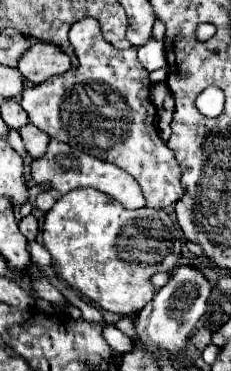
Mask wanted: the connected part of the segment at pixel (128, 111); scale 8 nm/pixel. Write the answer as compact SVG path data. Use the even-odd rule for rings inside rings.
M92 17L72 25L70 43L80 65L22 93L20 105L28 113L30 123L50 133L50 137L130 173L140 183L148 207L164 209L176 203L182 197L182 171L174 153L158 135L156 107L150 101L152 81L140 65L136 49L112 49Z

